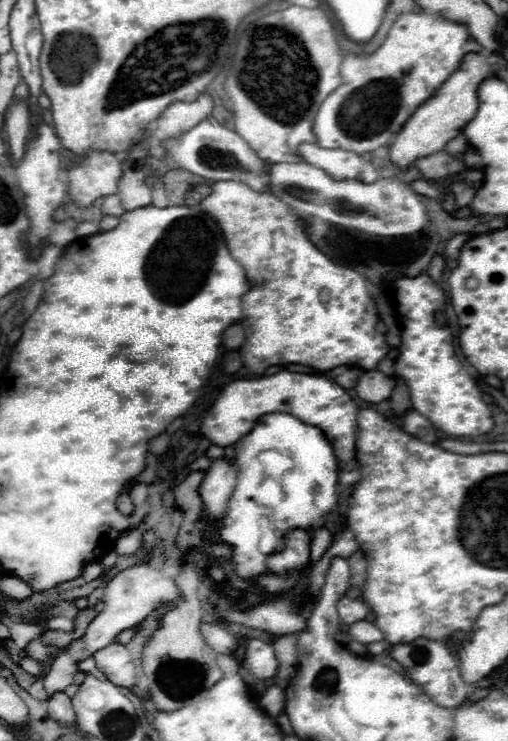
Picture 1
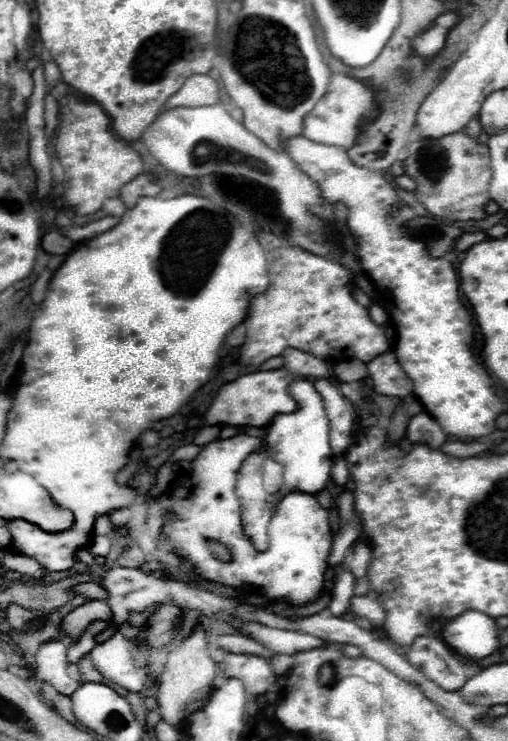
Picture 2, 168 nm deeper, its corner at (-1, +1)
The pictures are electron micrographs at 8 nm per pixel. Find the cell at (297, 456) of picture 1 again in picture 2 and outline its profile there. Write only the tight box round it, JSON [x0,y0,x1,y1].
[236,376,332,552]

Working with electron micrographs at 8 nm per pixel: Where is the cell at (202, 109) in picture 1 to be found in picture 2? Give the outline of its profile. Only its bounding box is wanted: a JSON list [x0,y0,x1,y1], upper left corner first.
[164,76,220,110]

